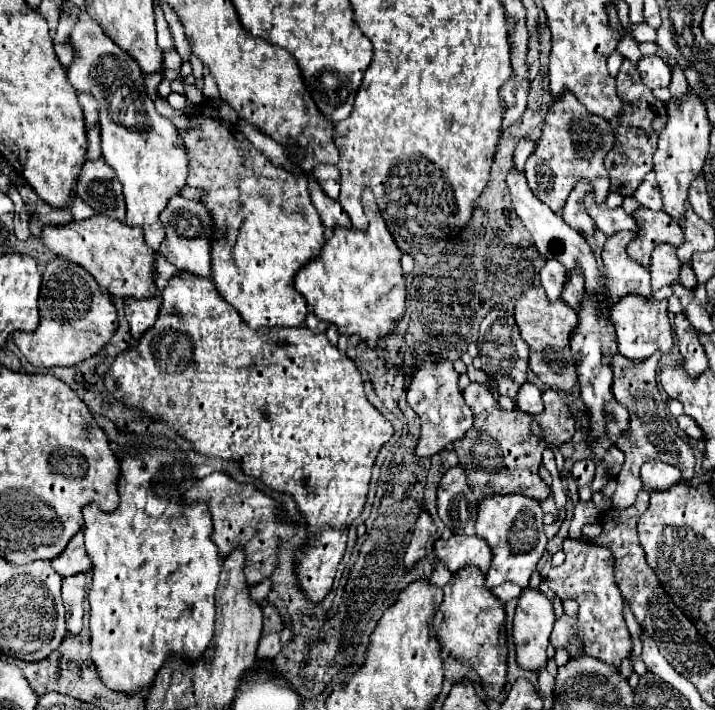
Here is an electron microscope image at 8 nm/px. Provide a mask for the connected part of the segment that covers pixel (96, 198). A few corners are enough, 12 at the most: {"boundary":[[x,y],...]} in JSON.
{"boundary":[[83,163],[75,191],[95,211],[123,221],[115,169]]}

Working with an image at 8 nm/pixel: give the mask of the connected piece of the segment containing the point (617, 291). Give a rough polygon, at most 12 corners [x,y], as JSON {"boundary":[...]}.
{"boundary":[[631,231],[607,237],[603,281],[609,301],[651,297],[649,269],[627,255]]}

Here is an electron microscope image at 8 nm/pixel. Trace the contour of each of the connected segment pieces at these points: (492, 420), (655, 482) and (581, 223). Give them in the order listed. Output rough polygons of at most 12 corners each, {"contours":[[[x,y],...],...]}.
{"contours":[[[489,381],[463,397],[475,421],[453,447],[477,499],[545,501],[545,417],[501,409]],[[647,461],[641,479],[647,489],[667,489],[681,471],[663,461]],[[591,181],[575,183],[563,207],[563,221],[583,235],[593,233],[595,223],[583,205]]]}

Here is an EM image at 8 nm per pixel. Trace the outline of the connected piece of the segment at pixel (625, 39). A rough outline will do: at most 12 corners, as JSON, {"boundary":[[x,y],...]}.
{"boundary":[[629,31],[619,39],[617,51],[633,63],[641,57]]}

